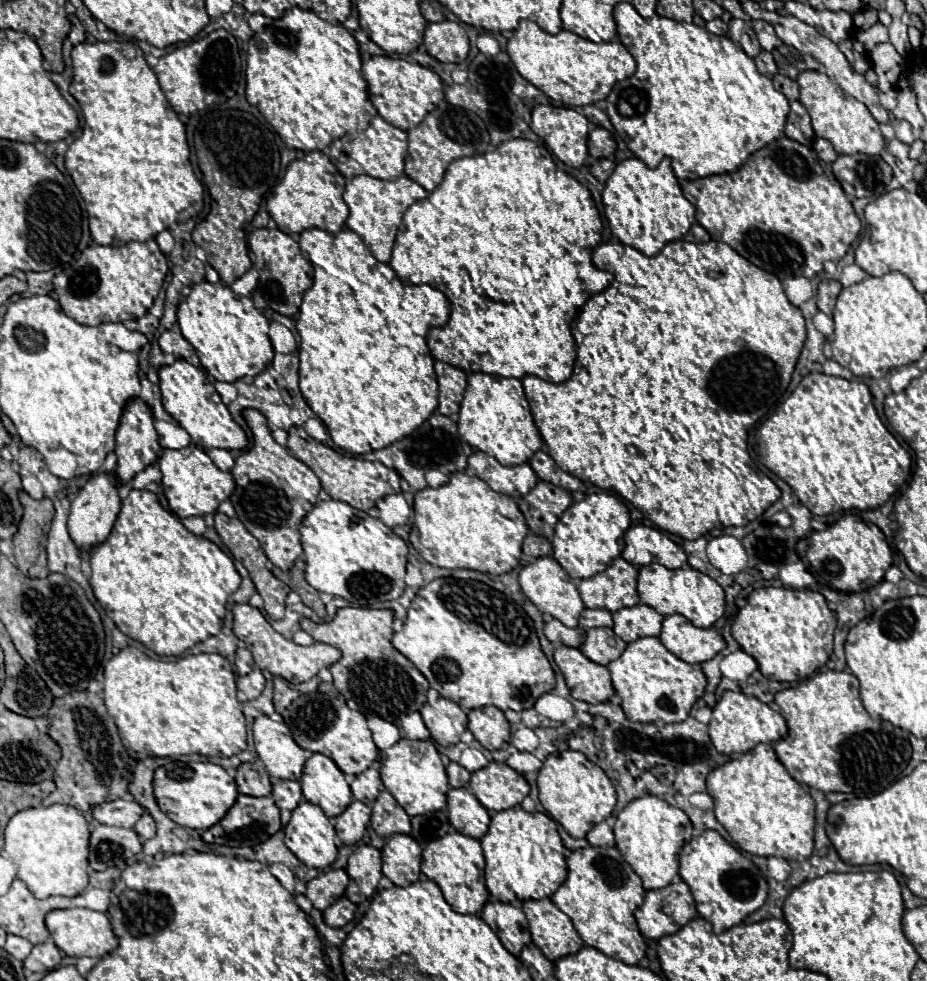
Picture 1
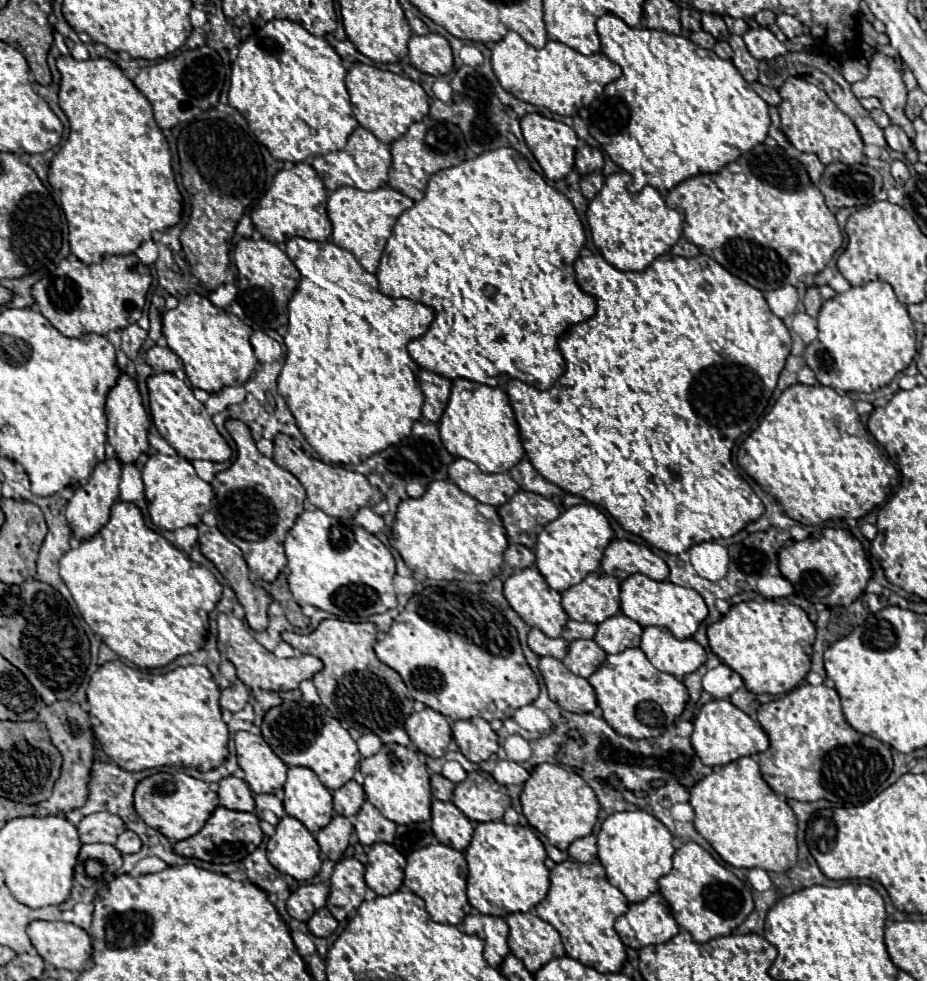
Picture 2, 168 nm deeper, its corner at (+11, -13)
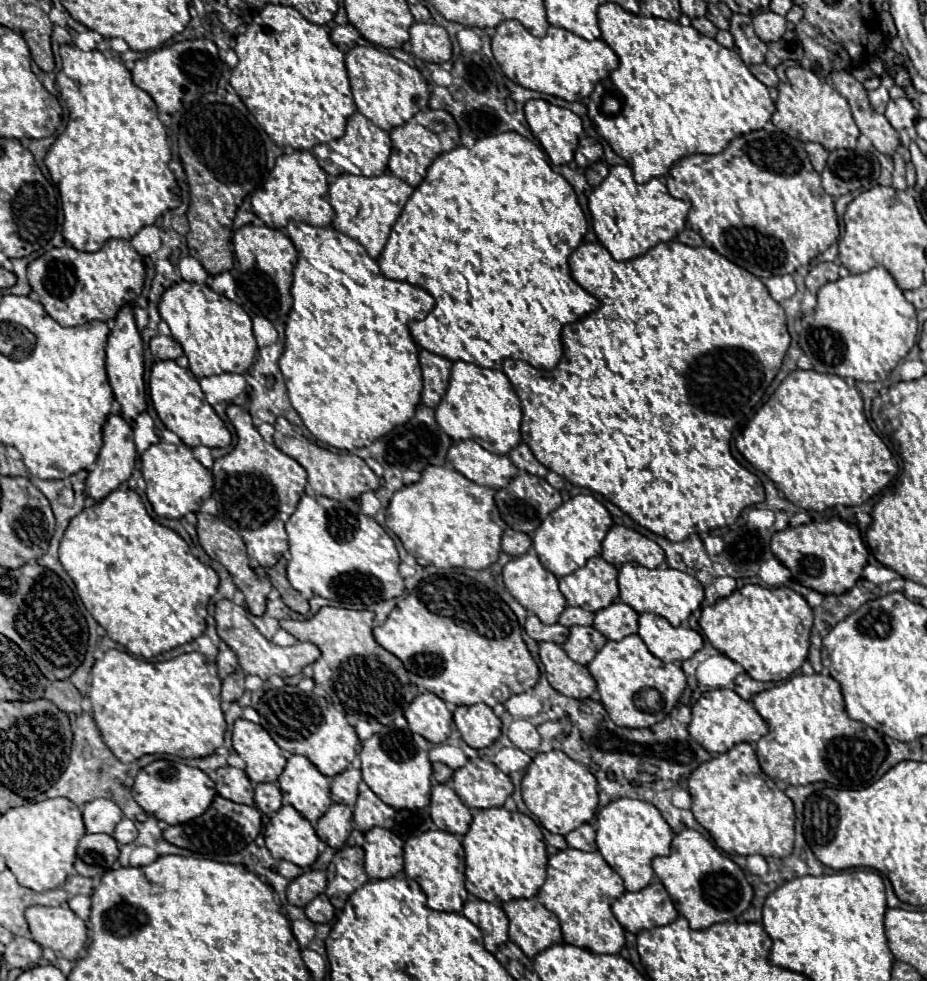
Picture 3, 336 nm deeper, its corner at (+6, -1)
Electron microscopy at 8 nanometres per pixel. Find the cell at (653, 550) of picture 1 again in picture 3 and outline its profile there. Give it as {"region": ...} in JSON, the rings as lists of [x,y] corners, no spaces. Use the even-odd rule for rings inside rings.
{"region":[[[613,525],[603,539],[601,557],[615,567],[635,561],[643,567],[655,569],[665,561],[665,551],[655,541],[647,539],[635,529]]]}

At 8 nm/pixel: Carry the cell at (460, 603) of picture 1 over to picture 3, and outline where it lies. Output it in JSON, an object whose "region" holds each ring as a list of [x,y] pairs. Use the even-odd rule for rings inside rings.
{"region":[[[459,571],[425,577],[405,599],[397,603],[387,621],[373,629],[373,635],[383,649],[403,661],[413,685],[431,691],[453,705],[485,703],[495,707],[517,693],[533,689],[539,681],[539,667],[527,651],[521,627],[511,607],[495,591]]]}

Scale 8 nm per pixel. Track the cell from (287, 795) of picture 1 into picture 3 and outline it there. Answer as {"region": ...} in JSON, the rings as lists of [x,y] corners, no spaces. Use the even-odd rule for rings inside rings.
{"region":[[[257,783],[255,785],[255,801],[261,813],[275,813],[281,809],[281,789],[277,783]]]}

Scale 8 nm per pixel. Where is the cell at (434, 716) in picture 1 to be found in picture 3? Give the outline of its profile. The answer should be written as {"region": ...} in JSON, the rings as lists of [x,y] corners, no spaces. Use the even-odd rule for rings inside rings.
{"region":[[[435,693],[415,697],[405,711],[405,719],[413,733],[423,735],[431,743],[445,743],[453,725],[453,713]]]}

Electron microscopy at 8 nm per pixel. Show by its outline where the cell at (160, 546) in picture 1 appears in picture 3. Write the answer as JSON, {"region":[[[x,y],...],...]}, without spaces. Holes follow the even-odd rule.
{"region":[[[115,489],[101,503],[75,515],[61,539],[59,561],[73,579],[83,605],[107,635],[125,645],[130,654],[145,659],[197,639],[205,631],[207,603],[219,587],[217,573],[193,557],[189,545],[175,531],[153,521],[133,489]]]}

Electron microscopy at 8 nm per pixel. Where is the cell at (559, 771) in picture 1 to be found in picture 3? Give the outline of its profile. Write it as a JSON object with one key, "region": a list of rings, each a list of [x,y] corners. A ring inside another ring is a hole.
{"region":[[[563,751],[537,753],[537,757],[527,767],[521,791],[527,809],[541,821],[545,829],[559,835],[567,835],[579,825],[589,823],[595,817],[599,805],[597,779],[585,765],[569,759]]]}

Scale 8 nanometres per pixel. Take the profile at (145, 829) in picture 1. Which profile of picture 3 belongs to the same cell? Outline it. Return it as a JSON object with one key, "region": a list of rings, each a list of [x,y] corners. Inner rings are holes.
{"region":[[[121,819],[121,823],[115,827],[113,837],[123,845],[123,843],[133,843],[137,839],[137,827],[129,819]]]}

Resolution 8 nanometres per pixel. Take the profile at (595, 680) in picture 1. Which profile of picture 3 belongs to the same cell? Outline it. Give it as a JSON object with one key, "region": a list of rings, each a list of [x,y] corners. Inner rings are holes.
{"region":[[[539,643],[539,659],[545,665],[545,675],[551,687],[565,697],[587,699],[597,689],[597,683],[591,677],[589,669],[569,659],[561,645]]]}

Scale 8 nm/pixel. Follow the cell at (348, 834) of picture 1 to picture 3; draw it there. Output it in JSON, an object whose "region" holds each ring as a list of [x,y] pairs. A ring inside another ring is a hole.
{"region":[[[333,803],[329,811],[319,819],[317,835],[319,839],[327,841],[329,847],[339,849],[351,835],[351,829],[353,829],[351,821],[353,821],[353,811],[347,805]]]}

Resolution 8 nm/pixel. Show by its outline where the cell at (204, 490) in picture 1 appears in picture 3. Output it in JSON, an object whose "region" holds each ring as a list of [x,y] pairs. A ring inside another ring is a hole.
{"region":[[[159,441],[151,445],[141,455],[141,473],[147,483],[147,499],[159,517],[181,519],[185,513],[197,513],[201,503],[211,497],[213,477],[211,473],[193,457],[193,449],[187,445],[171,445]]]}

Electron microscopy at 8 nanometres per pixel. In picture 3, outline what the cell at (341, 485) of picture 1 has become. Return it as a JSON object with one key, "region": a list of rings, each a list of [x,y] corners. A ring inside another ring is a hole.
{"region":[[[279,417],[274,427],[275,447],[281,449],[285,455],[293,457],[307,471],[307,485],[305,488],[307,495],[325,495],[325,497],[333,497],[337,501],[345,501],[345,499],[357,499],[359,493],[379,489],[379,477],[357,455],[333,453],[325,447],[319,447],[319,445],[298,434],[294,430],[294,426],[285,417]]]}

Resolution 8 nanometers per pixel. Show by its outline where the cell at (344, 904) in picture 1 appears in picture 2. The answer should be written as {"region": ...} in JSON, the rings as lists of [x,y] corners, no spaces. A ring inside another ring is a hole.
{"region":[[[318,909],[310,919],[308,919],[308,929],[312,935],[316,937],[328,937],[336,927],[338,927],[338,921],[332,917],[332,913],[328,913],[328,909]]]}

